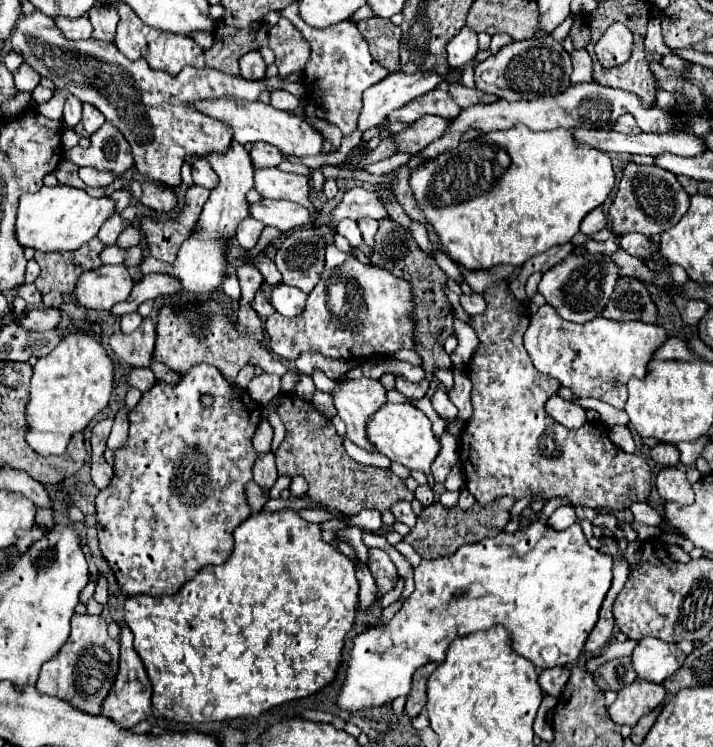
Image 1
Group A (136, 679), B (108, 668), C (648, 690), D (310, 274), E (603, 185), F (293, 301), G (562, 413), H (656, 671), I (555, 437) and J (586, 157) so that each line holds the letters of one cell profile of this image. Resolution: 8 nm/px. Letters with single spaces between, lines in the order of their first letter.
A
B
C
D
E J
F
G
H
I

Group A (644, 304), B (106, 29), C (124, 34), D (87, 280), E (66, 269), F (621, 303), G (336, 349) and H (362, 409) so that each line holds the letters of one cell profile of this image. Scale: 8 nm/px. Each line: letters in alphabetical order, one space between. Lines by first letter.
A F
B
C
D
E
G
H

